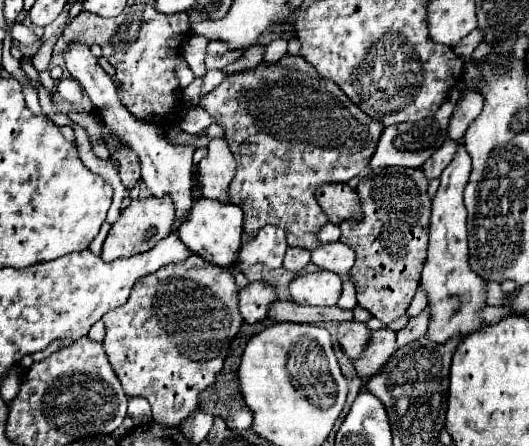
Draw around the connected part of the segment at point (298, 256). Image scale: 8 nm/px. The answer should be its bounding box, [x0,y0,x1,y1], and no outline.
[283,247,309,273]

